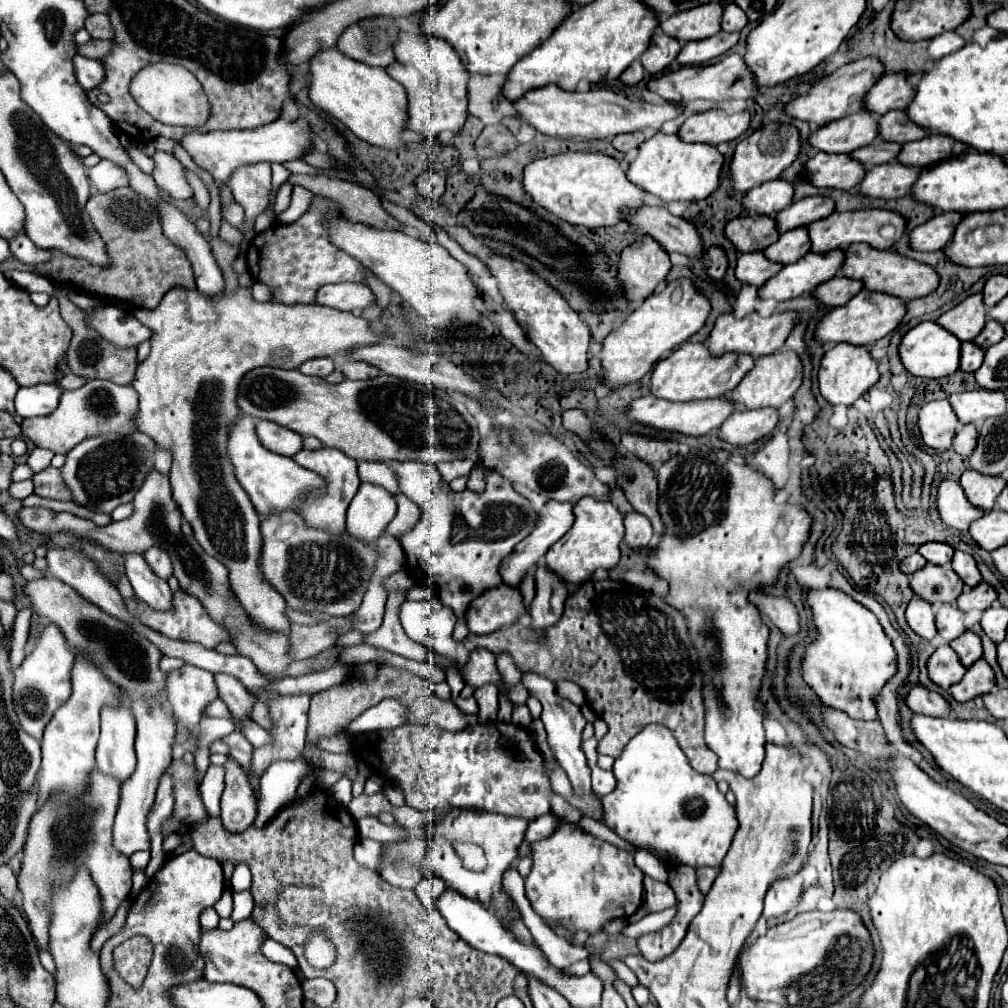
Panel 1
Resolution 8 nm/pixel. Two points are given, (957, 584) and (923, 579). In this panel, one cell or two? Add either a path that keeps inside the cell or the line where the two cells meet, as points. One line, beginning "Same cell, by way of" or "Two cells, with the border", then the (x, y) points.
Same cell, by way of (940, 578)

